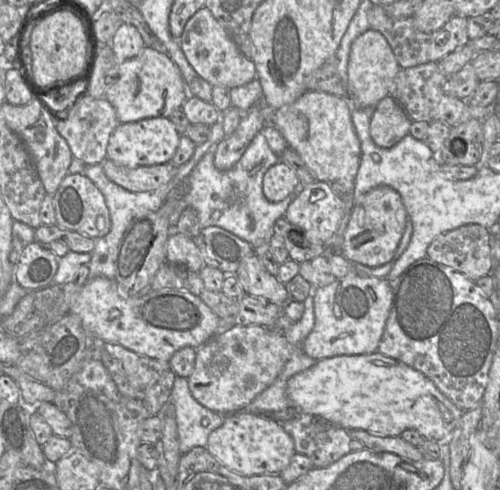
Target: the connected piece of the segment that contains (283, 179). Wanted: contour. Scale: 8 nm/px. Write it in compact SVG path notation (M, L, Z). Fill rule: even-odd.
M279 161L271 166L263 178L263 194L270 202L287 198L300 182L295 170Z

